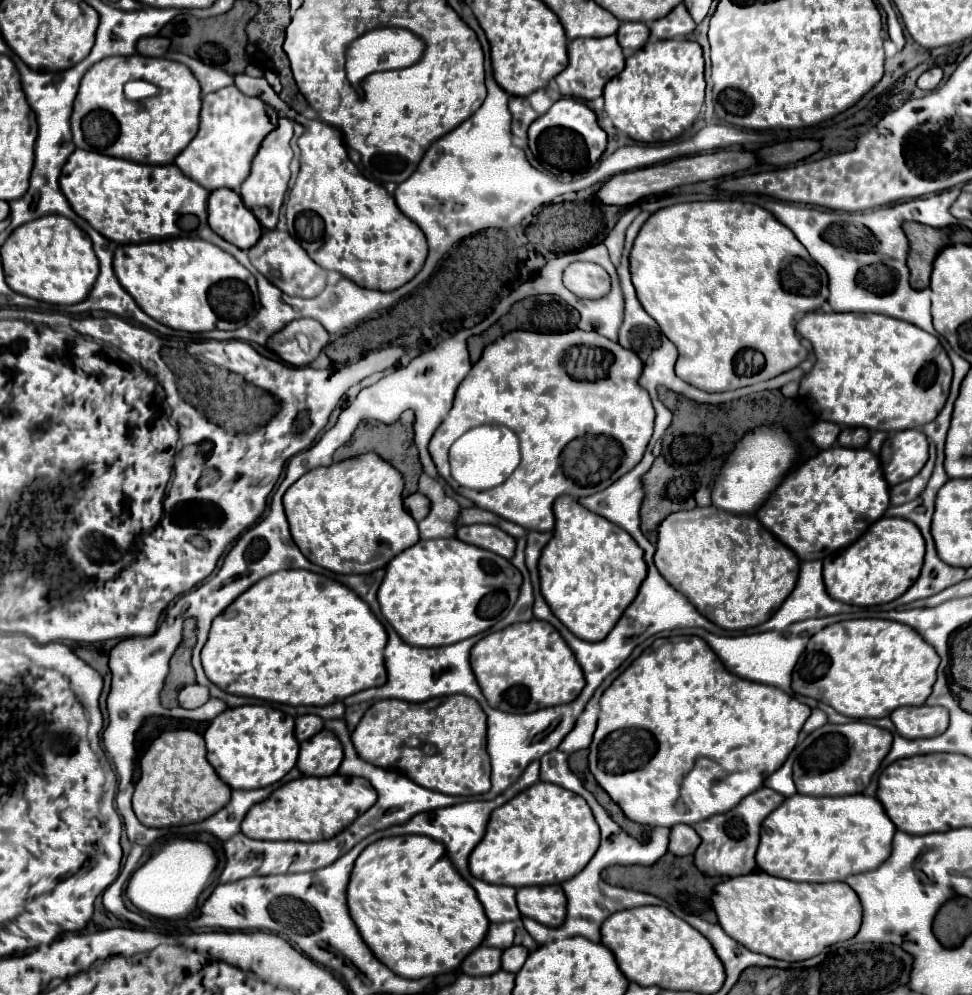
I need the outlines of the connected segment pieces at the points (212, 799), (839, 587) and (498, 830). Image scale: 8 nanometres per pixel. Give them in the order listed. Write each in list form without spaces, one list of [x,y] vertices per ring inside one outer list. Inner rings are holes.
[[[172,730],[172,732],[160,734],[144,752],[138,764],[140,764],[140,778],[132,794],[132,808],[136,818],[148,828],[172,828],[172,826],[202,822],[204,818],[212,816],[222,806],[226,806],[230,800],[232,790],[224,786],[224,782],[220,782],[218,774],[212,770],[212,766],[206,760],[204,738],[192,730]]]
[[[906,518],[876,520],[854,544],[846,546],[834,556],[824,558],[824,584],[828,596],[854,606],[876,606],[896,600],[906,586],[912,586],[920,574],[924,560],[924,538],[916,524]]]
[[[538,782],[490,814],[484,838],[470,854],[470,872],[490,884],[512,888],[562,884],[576,876],[598,850],[600,828],[578,794]]]

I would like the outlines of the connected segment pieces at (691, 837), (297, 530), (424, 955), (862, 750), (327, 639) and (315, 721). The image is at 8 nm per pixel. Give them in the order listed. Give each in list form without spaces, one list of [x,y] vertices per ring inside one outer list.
[[[688,824],[672,826],[668,850],[670,850],[674,856],[694,854],[694,850],[696,850],[698,846],[700,846],[700,836],[694,832],[692,826],[688,826]]]
[[[366,452],[326,468],[310,470],[282,498],[290,534],[312,564],[336,574],[370,574],[384,568],[392,556],[400,554],[408,546],[414,546],[420,538],[416,520],[404,510],[402,488],[404,480],[400,472],[374,452]]]
[[[392,836],[366,846],[354,862],[346,888],[346,904],[370,952],[402,978],[454,972],[460,962],[480,946],[490,924],[480,900],[476,898],[476,890],[460,878],[446,854],[446,848],[426,836]]]
[[[850,722],[850,724],[824,724],[814,730],[792,750],[794,758],[794,784],[800,794],[808,796],[848,796],[860,794],[870,784],[872,774],[892,748],[892,734],[884,728]]]
[[[308,570],[270,574],[248,588],[236,602],[212,620],[208,642],[200,652],[204,674],[220,690],[234,696],[260,698],[290,706],[326,706],[360,690],[384,684],[384,626],[344,584]]]
[[[304,714],[296,718],[296,738],[298,742],[304,742],[308,738],[312,738],[314,734],[318,734],[324,728],[324,720],[320,716],[314,714]]]

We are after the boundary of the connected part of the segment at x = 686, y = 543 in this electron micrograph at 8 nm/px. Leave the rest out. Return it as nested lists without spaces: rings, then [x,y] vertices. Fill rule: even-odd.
[[[714,506],[680,510],[670,514],[658,528],[654,564],[666,582],[682,592],[694,608],[724,630],[746,630],[766,622],[788,598],[798,580],[800,560],[790,554],[754,516],[740,516]]]

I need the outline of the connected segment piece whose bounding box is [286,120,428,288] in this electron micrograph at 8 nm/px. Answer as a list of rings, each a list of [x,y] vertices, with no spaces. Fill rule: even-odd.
[[[306,120],[304,134],[298,138],[298,146],[300,146],[300,164],[302,166],[300,166],[296,184],[290,192],[290,212],[288,212],[288,204],[286,204],[288,232],[296,238],[294,220],[304,212],[318,214],[324,220],[324,238],[322,240],[316,240],[316,242],[298,240],[302,244],[302,248],[308,252],[308,256],[312,256],[312,260],[318,262],[318,266],[322,266],[324,270],[336,270],[362,288],[368,288],[368,286],[398,286],[400,288],[410,278],[414,278],[418,274],[418,270],[424,266],[424,260],[428,254],[426,238],[424,238],[422,230],[408,216],[402,214],[402,210],[396,206],[394,196],[388,194],[388,190],[384,186],[380,186],[372,180],[366,180],[360,174],[356,164],[348,158],[348,152],[346,152],[344,140],[342,140],[342,132],[320,120]]]

